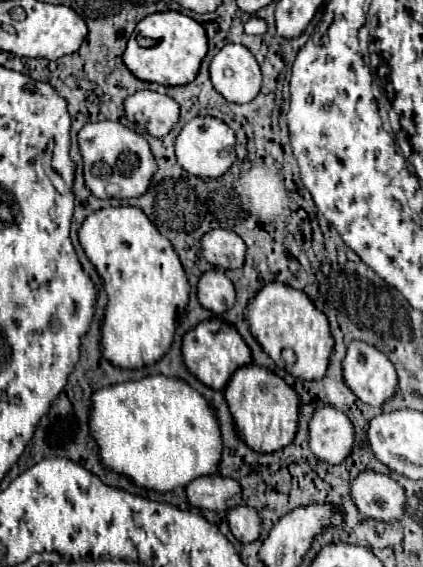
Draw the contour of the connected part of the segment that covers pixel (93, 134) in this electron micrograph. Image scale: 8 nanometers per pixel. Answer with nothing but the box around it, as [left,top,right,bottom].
[78,120,158,198]

